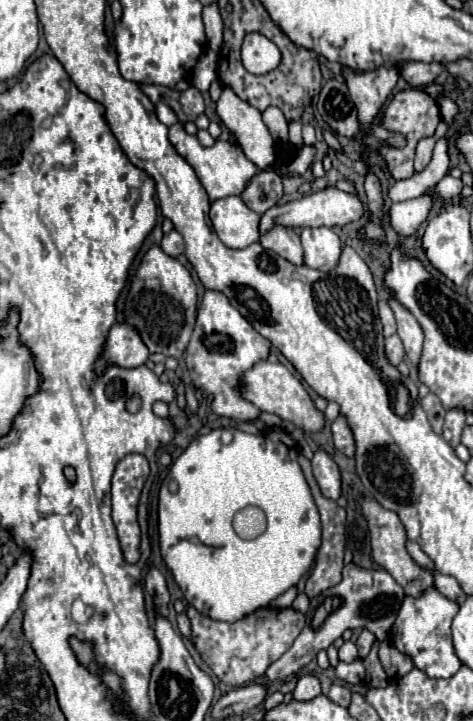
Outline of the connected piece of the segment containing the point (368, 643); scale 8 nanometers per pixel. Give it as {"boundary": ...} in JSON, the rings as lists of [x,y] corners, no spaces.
{"boundary":[[[362,630],[362,632],[360,632],[360,636],[358,636],[358,640],[356,640],[356,646],[358,646],[358,652],[360,652],[362,658],[368,656],[374,640],[376,640],[376,636],[374,636],[372,632],[368,632],[368,630]]]}

